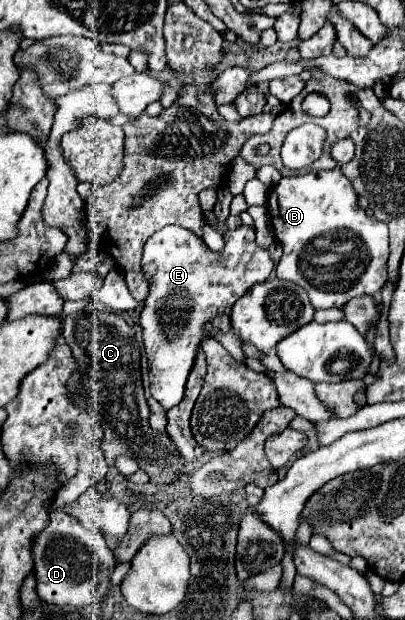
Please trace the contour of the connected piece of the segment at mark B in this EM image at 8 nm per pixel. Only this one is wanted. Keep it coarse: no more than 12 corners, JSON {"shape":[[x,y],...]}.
{"shape":[[340,169],[268,197],[278,279],[316,309],[386,283],[388,227]]}

